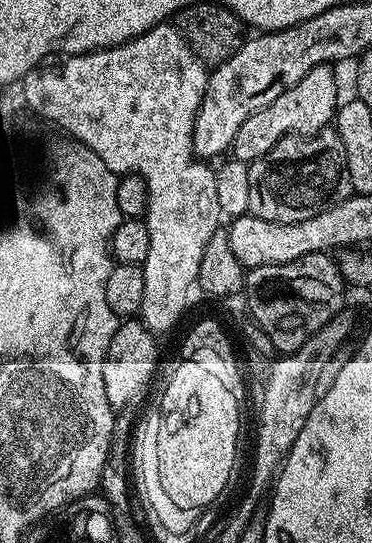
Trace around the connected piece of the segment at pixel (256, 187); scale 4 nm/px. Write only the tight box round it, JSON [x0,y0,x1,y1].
[249,129,350,221]

